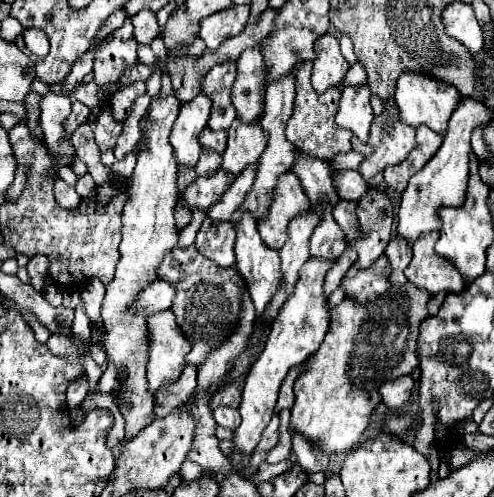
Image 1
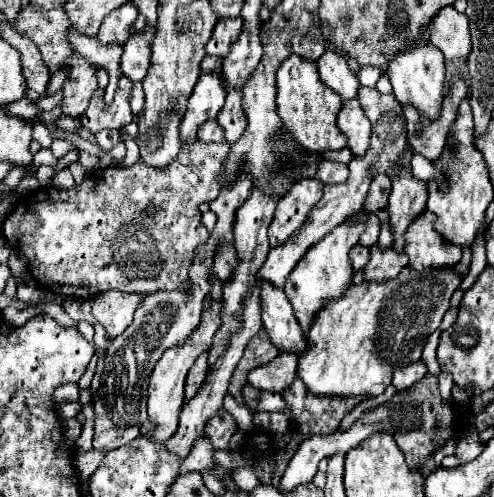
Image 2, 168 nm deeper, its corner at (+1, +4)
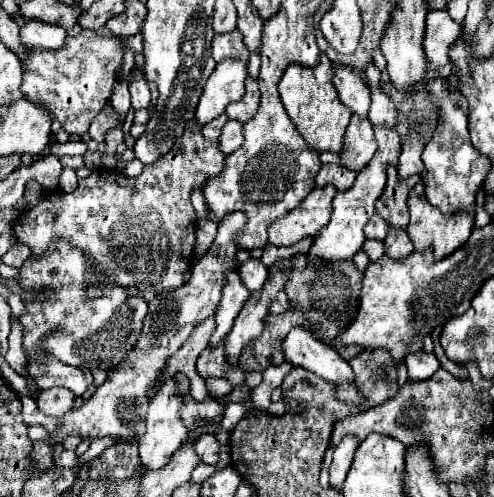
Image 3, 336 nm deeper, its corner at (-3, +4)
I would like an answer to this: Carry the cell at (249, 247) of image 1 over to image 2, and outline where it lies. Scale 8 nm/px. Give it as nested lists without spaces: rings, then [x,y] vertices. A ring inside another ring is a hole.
[[[260,280],[260,304],[262,304],[262,322],[268,330],[272,344],[284,352],[302,354],[304,338],[300,338],[300,324],[292,314],[292,304],[288,302],[282,288],[276,288],[268,280]]]

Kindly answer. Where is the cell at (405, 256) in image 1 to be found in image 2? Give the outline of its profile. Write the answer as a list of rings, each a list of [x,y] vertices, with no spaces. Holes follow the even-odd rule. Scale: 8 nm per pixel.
[[[400,170],[392,180],[392,194],[388,202],[390,228],[392,228],[392,250],[404,252],[404,234],[408,226],[426,210],[426,186],[416,182],[410,170]]]

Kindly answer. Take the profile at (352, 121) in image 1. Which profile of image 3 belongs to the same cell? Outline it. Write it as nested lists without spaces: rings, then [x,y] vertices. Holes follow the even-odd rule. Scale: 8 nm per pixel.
[[[352,116],[348,130],[344,134],[344,148],[340,152],[340,164],[348,170],[360,172],[374,156],[376,152],[376,140],[374,140],[374,126],[368,118],[356,118]]]

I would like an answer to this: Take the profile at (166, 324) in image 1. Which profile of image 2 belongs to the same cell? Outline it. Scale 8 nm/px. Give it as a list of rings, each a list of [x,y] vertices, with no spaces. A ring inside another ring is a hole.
[[[216,302],[216,306],[212,306],[212,314],[204,314],[204,320],[200,320],[200,328],[196,328],[182,346],[172,346],[168,348],[162,358],[156,362],[152,374],[150,374],[150,384],[148,384],[148,416],[156,422],[154,432],[148,432],[148,436],[152,436],[158,442],[166,442],[178,426],[178,416],[180,416],[180,408],[184,404],[184,380],[186,374],[192,366],[192,362],[208,350],[208,346],[212,346],[212,334],[216,330],[216,326],[220,326],[220,302]]]

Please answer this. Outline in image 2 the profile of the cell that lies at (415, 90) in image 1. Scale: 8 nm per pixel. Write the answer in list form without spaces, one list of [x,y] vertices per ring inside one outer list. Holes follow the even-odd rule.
[[[416,44],[408,52],[404,50],[390,62],[388,78],[394,88],[394,96],[404,104],[416,108],[428,120],[436,120],[442,110],[444,100],[444,82],[446,82],[446,68],[444,68],[444,54],[432,44]]]

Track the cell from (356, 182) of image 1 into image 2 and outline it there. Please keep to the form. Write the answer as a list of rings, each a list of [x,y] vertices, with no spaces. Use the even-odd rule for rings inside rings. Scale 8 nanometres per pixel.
[[[322,160],[316,172],[316,180],[320,180],[322,184],[342,184],[346,178],[348,178],[348,166],[340,162]]]

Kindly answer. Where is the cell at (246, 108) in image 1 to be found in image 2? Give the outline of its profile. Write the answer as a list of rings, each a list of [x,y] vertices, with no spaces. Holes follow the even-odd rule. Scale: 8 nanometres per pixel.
[[[228,86],[226,104],[218,114],[218,124],[224,128],[226,142],[236,142],[246,130],[246,112],[242,108],[242,90],[238,86]]]

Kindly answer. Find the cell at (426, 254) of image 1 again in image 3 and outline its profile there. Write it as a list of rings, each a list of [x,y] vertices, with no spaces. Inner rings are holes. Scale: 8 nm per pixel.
[[[418,182],[410,194],[408,194],[408,208],[410,208],[410,224],[408,224],[408,234],[412,238],[414,250],[420,252],[426,246],[434,248],[436,258],[444,258],[448,254],[452,254],[456,248],[460,248],[460,244],[464,244],[474,228],[474,214],[470,212],[456,212],[456,214],[442,214],[440,210],[436,210],[428,198],[426,198],[426,186],[422,182]]]

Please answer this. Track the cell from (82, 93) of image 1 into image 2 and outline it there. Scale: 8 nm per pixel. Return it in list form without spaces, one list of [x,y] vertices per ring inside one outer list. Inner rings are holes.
[[[102,130],[99,133],[95,134],[96,141],[100,148],[104,151],[110,151],[113,147],[115,147],[119,141],[119,131],[117,130]]]

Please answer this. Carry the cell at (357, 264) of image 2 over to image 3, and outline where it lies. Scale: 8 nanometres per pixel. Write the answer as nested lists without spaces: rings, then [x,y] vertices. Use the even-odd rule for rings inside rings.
[[[366,240],[366,242],[364,242],[364,250],[368,252],[370,260],[376,262],[376,260],[382,258],[382,254],[384,254],[386,248],[384,248],[384,242],[382,242],[382,240]]]

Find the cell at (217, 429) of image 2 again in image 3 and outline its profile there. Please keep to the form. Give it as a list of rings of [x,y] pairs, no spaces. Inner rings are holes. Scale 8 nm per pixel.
[[[204,434],[204,436],[200,436],[196,440],[194,450],[196,450],[196,454],[200,456],[200,460],[204,464],[216,464],[218,462],[218,454],[220,454],[220,442],[218,442],[216,436]]]

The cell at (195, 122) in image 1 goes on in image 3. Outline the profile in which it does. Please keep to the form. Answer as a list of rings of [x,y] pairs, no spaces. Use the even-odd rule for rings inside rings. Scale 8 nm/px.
[[[222,60],[204,84],[200,104],[196,108],[196,120],[200,124],[220,116],[230,102],[238,102],[244,96],[244,84],[248,78],[244,60]]]

